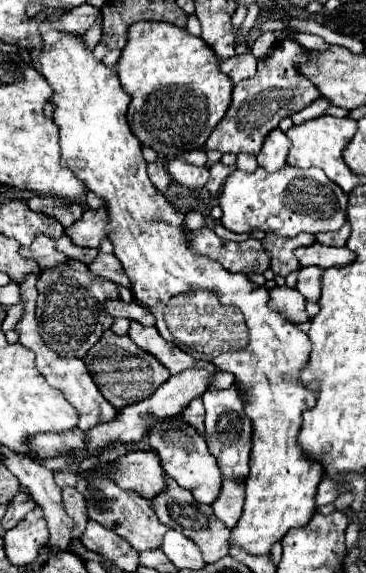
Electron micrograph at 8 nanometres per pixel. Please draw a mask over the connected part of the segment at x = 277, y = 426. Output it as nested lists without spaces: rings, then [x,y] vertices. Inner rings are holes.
[[[50,19],[42,21],[38,31],[44,45],[42,49],[30,49],[30,59],[36,71],[54,87],[52,103],[56,107],[54,121],[60,129],[62,167],[70,169],[84,181],[88,191],[94,191],[106,201],[110,213],[108,239],[114,245],[114,255],[130,277],[130,289],[136,301],[148,307],[156,317],[158,333],[170,341],[166,317],[170,319],[174,305],[178,305],[178,293],[188,293],[184,299],[186,309],[194,303],[206,303],[208,319],[246,317],[250,341],[246,341],[238,353],[220,353],[214,357],[214,365],[220,371],[228,371],[236,377],[254,427],[244,511],[228,543],[250,555],[268,555],[272,545],[290,529],[304,527],[312,519],[316,511],[314,495],[324,471],[320,463],[314,463],[302,453],[296,441],[302,413],[316,403],[316,395],[298,381],[298,371],[306,365],[310,355],[310,339],[282,313],[270,309],[266,287],[256,287],[246,275],[230,273],[216,261],[188,249],[184,239],[184,213],[174,209],[146,175],[142,145],[126,121],[130,95],[118,81],[116,65],[106,65],[96,59],[84,35],[58,31]],[[194,289],[210,289],[210,293]],[[166,301],[170,301],[168,309]],[[162,309],[166,309],[166,317],[162,317]]]

